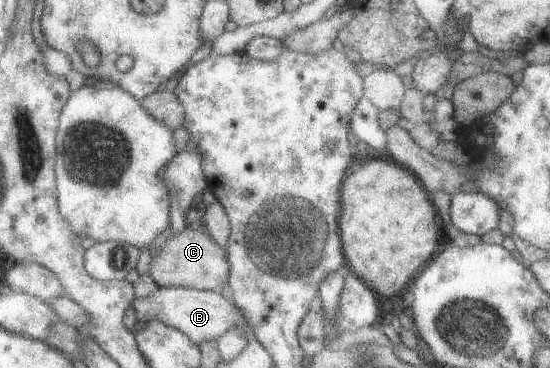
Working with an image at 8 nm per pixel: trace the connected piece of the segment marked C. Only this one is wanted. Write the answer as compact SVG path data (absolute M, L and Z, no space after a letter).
M181 230L169 236L155 255L150 254L146 272L157 286L186 287L198 290L221 290L227 277L226 250L219 247L203 230Z

